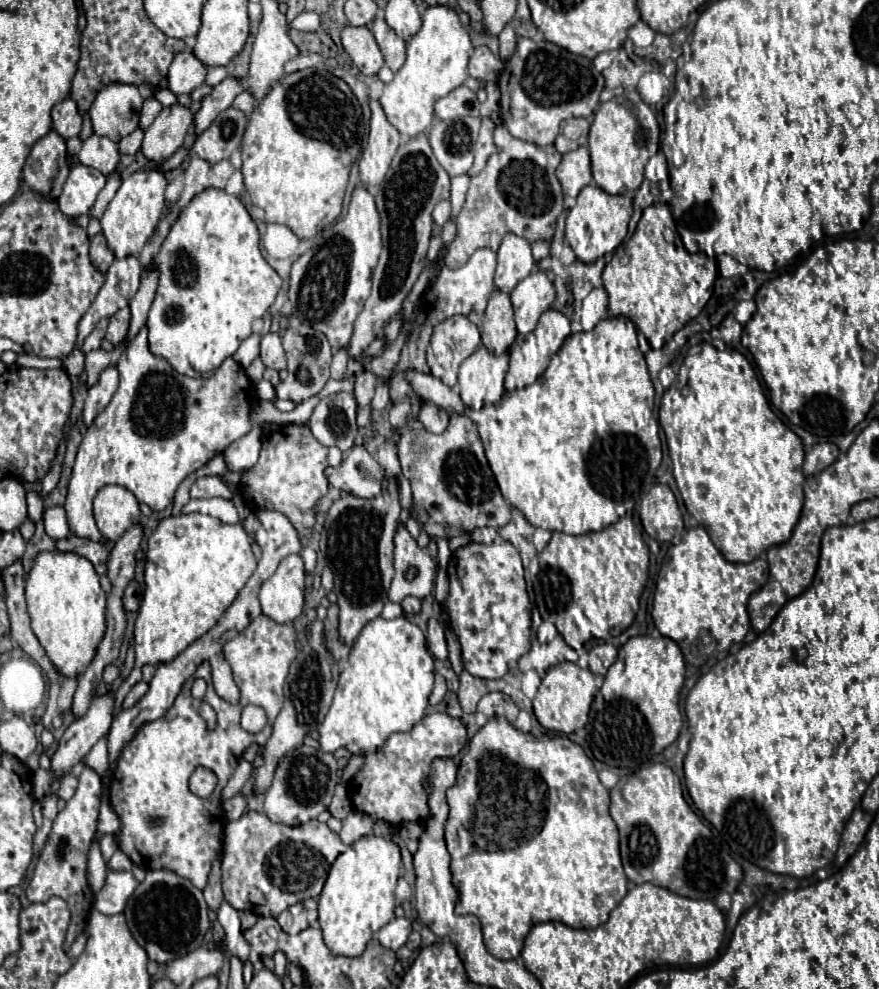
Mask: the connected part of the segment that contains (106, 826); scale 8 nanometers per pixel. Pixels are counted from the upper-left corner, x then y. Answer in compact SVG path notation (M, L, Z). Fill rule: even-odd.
M102 796L102 806L100 806L100 816L98 816L97 830L95 834L95 841L100 840L102 834L116 835L120 829L120 820L114 814L114 810L110 808L106 796Z

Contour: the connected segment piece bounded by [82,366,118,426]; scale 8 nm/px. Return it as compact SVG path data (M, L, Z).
M108 366L100 374L100 380L88 388L88 396L86 396L86 404L84 404L84 412L82 412L86 426L90 426L92 420L96 418L96 414L108 406L116 388L118 388L118 370L116 370L116 366Z

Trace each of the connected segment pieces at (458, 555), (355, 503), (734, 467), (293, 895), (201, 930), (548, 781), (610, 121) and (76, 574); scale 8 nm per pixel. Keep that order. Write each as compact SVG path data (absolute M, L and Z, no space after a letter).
M502 538L492 544L470 542L452 554L448 578L450 594L444 608L462 644L464 668L476 678L502 678L508 664L530 650L532 638L532 606L518 550Z
M384 480L382 496L362 500L344 494L336 500L326 516L320 536L320 552L324 554L330 570L334 572L334 592L340 606L340 636L352 644L360 630L380 616L384 602L388 602L388 588L394 576L394 532L400 518L400 494L396 480Z
M708 342L692 346L676 381L662 398L658 420L666 435L673 476L684 506L706 528L728 562L752 562L770 546L784 544L790 538L804 504L804 444L768 408L754 368L740 352L716 350Z
M250 810L226 826L224 854L220 862L224 900L236 910L276 917L284 908L306 898L316 898L322 892L328 870L342 850L346 850L346 846L340 842L338 834L318 820L286 826L270 822L264 812Z
M148 870L144 882L140 882L128 898L124 916L136 942L148 952L148 958L158 964L166 964L200 948L210 926L202 890L170 870Z
M494 716L490 718L470 740L468 752L460 760L458 766L458 776L456 784L446 790L446 800L450 806L450 814L444 826L444 838L446 846L450 852L450 872L452 872L452 882L458 890L458 900L456 900L456 914L474 914L482 922L482 934L484 934L484 944L488 952L500 960L514 960L520 956L524 938L530 932L534 924L540 922L564 922L572 928L596 928L602 926L610 912L620 904L620 900L626 896L626 874L622 870L620 862L620 848L618 848L618 828L614 826L614 820L608 814L610 806L610 794L598 780L598 772L592 766L592 760L584 754L584 750L568 740L566 736L560 734L546 734L542 738L534 738L532 734L520 732L514 728L504 716Z
M636 90L600 104L588 136L594 182L608 194L638 190L644 180L644 166L650 154L656 154L658 150L658 134L660 128L654 112L644 104Z
M40 552L26 578L32 632L62 676L78 676L92 662L106 632L106 594L90 560L70 552Z

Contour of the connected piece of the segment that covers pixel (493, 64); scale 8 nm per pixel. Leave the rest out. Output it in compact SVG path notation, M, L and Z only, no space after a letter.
M478 46L470 58L468 72L472 78L482 80L482 82L494 82L502 70L502 60L496 58L486 46Z

